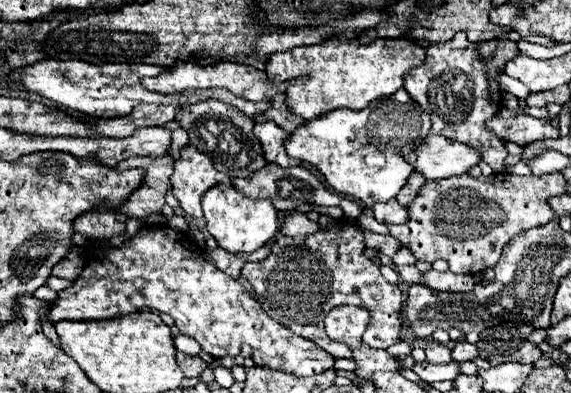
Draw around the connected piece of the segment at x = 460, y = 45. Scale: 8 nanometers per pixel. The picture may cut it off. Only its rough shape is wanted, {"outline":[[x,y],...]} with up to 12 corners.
{"outline":[[513,40],[427,46],[405,90],[431,134],[483,150],[507,150],[485,122],[501,110],[499,76]]}

